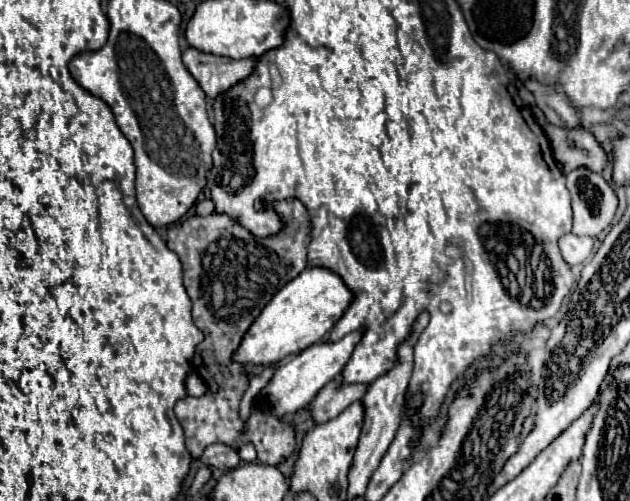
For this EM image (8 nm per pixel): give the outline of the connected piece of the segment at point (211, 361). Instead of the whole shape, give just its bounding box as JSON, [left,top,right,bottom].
[166,199,308,465]

